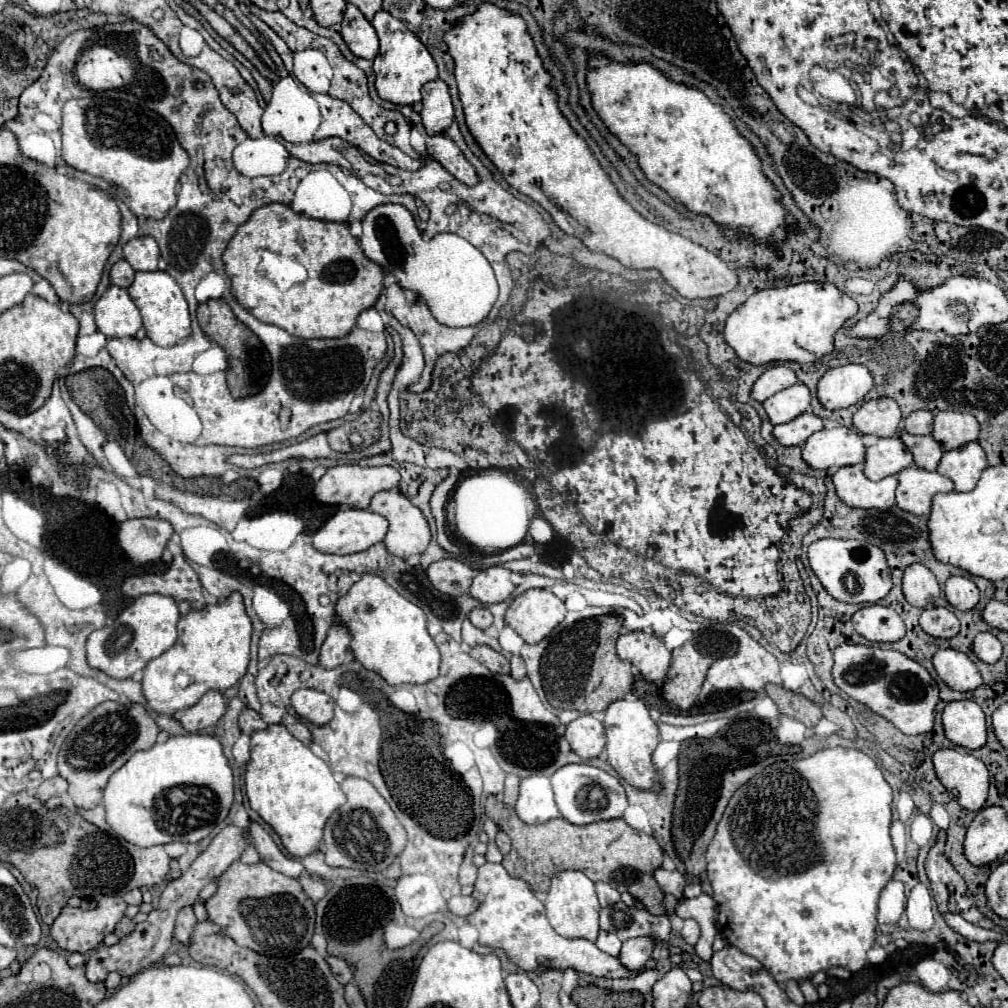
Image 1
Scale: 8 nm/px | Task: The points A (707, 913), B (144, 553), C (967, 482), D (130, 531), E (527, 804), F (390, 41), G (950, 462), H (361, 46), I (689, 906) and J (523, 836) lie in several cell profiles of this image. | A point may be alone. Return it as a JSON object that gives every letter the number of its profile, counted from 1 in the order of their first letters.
{"A":1,"B":2,"C":3,"D":2,"E":4,"F":5,"G":3,"H":6,"I":1,"J":7}

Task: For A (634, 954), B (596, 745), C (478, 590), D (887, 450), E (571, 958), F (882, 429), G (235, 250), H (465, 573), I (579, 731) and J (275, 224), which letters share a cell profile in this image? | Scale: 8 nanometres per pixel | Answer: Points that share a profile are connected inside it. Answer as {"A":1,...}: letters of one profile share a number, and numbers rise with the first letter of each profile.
{"A":1,"B":2,"C":3,"D":4,"E":5,"F":6,"G":7,"H":8,"I":2,"J":7}

